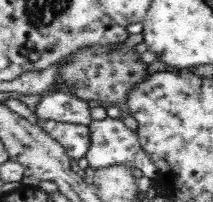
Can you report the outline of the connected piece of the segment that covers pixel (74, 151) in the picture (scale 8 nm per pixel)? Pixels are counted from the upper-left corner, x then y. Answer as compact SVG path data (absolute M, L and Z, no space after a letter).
M36 118L33 122L39 125L53 140L61 144L67 153L67 157L71 160L83 158L91 146L89 129L83 124L59 122L50 118L49 120Z

